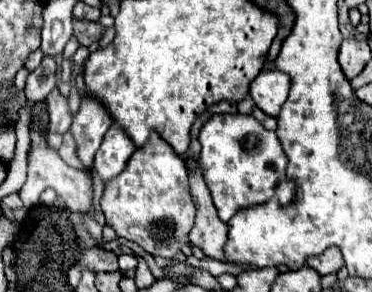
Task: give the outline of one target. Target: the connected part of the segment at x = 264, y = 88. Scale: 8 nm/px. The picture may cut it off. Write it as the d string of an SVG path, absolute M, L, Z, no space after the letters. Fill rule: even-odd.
M264 70L250 84L250 96L256 106L268 116L278 116L284 100L288 98L290 78L280 70Z

